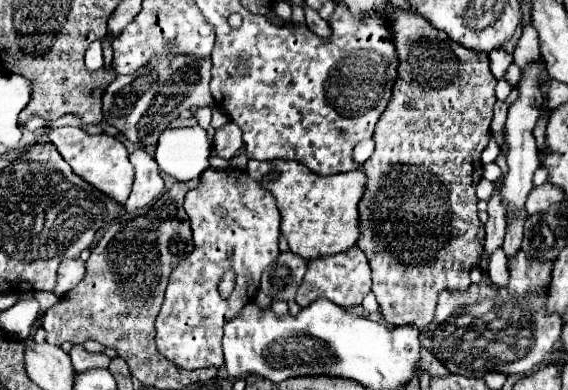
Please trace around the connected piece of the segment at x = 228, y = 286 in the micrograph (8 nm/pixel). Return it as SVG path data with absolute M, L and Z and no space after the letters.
M228 270L222 277L218 289L223 298L228 298L235 286L235 273Z

